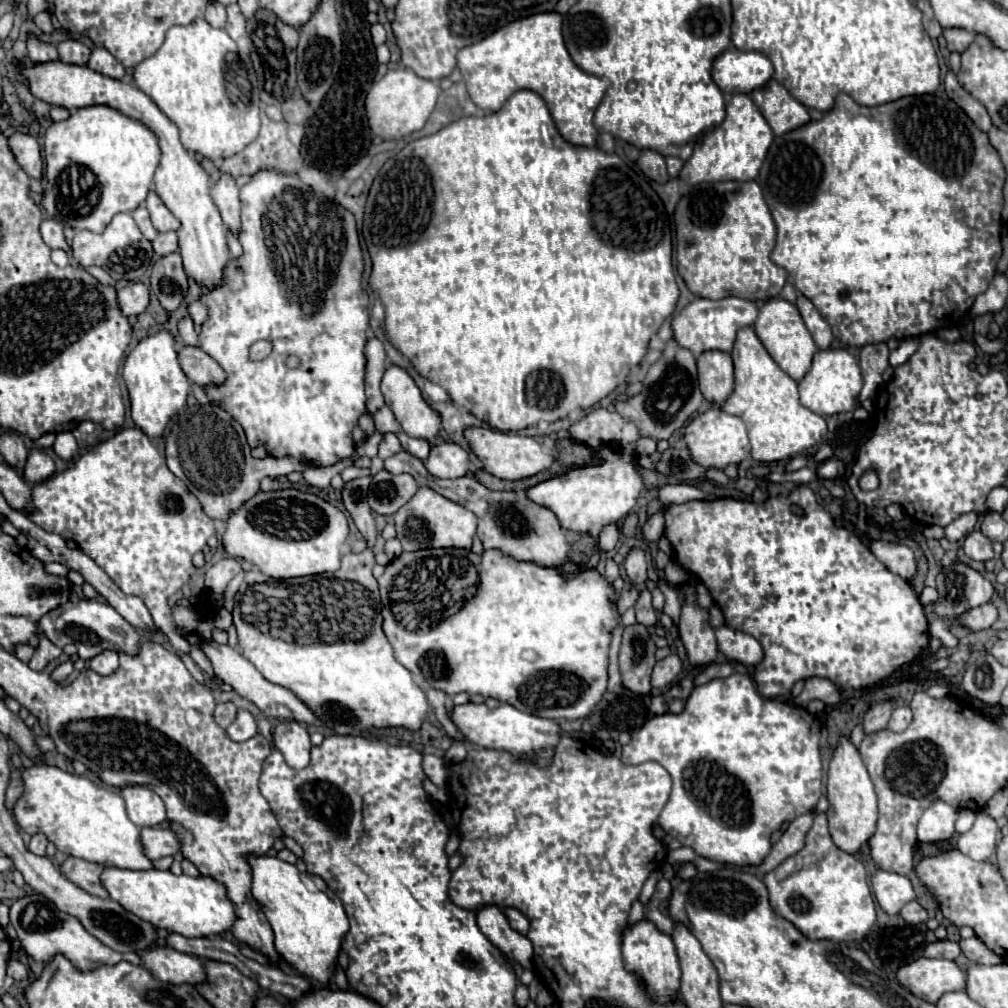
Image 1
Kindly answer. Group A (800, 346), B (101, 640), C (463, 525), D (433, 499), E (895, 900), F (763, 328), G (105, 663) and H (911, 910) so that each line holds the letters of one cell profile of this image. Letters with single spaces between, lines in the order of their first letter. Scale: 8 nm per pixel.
A F
B
C D
E
G
H

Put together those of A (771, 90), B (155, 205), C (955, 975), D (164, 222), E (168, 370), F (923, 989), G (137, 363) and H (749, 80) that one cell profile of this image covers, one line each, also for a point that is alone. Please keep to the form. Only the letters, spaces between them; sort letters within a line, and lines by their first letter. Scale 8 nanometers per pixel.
A
B D
C F
E G
H

